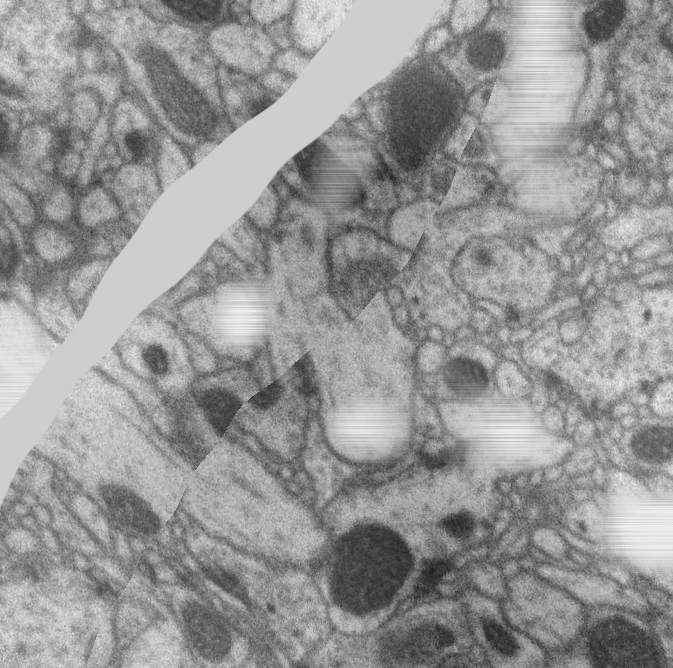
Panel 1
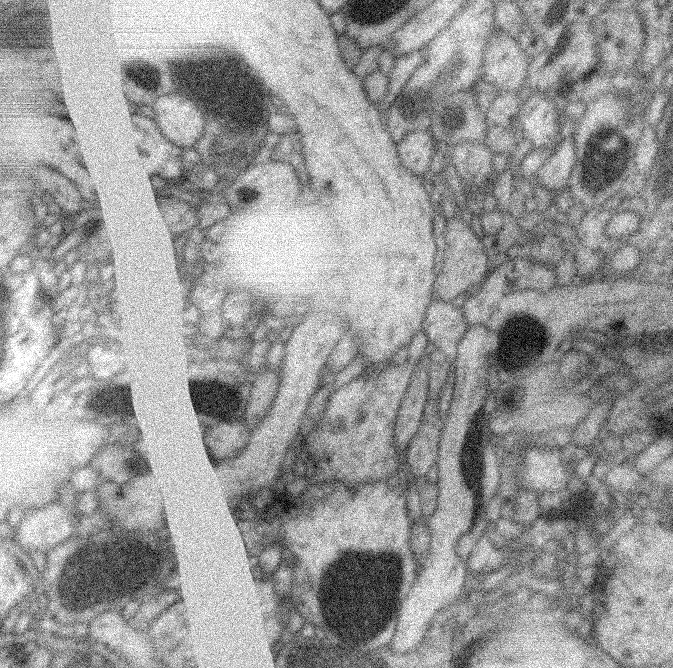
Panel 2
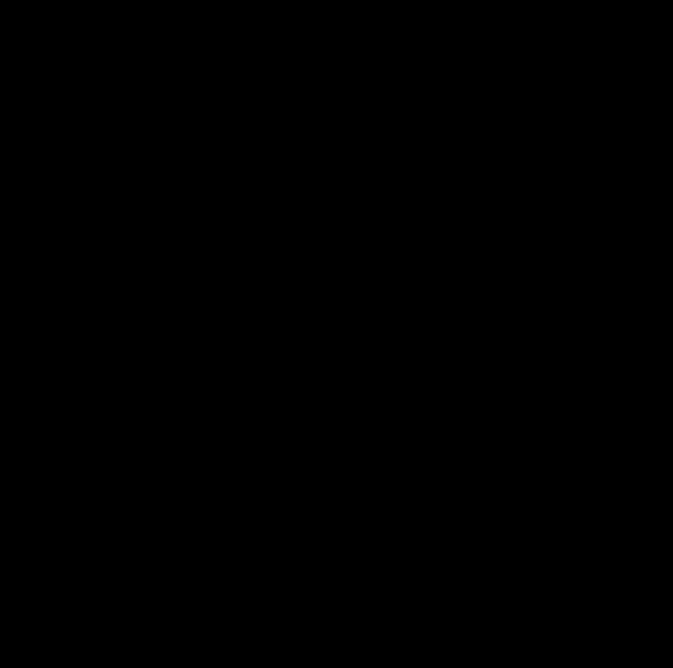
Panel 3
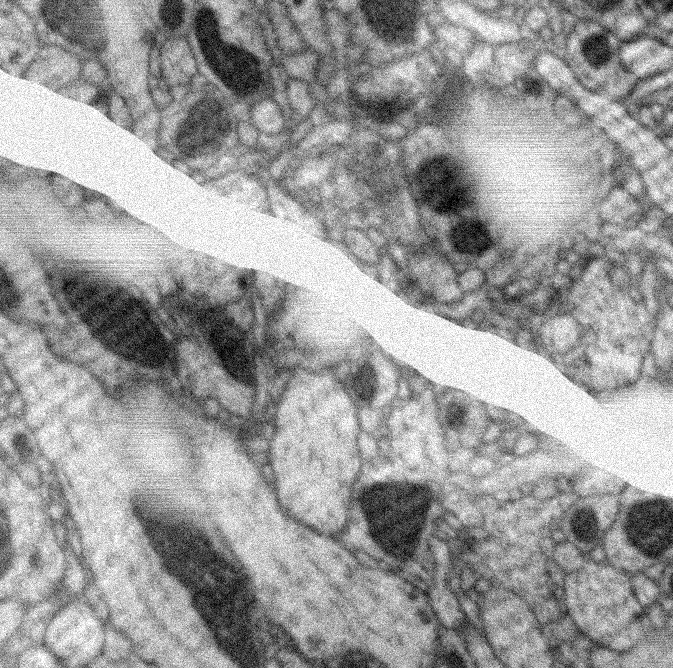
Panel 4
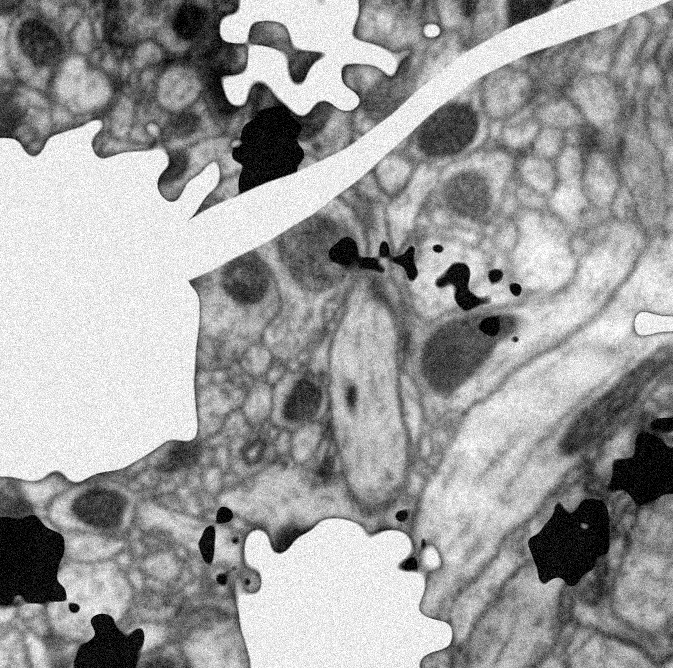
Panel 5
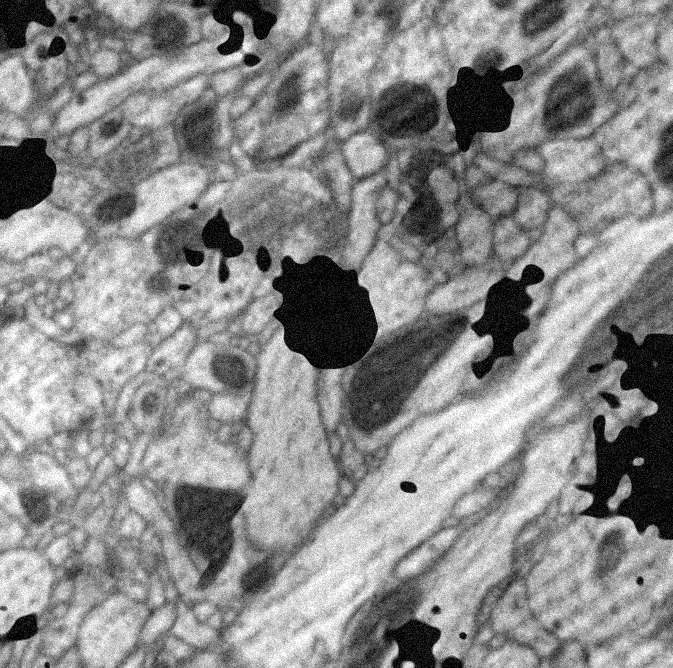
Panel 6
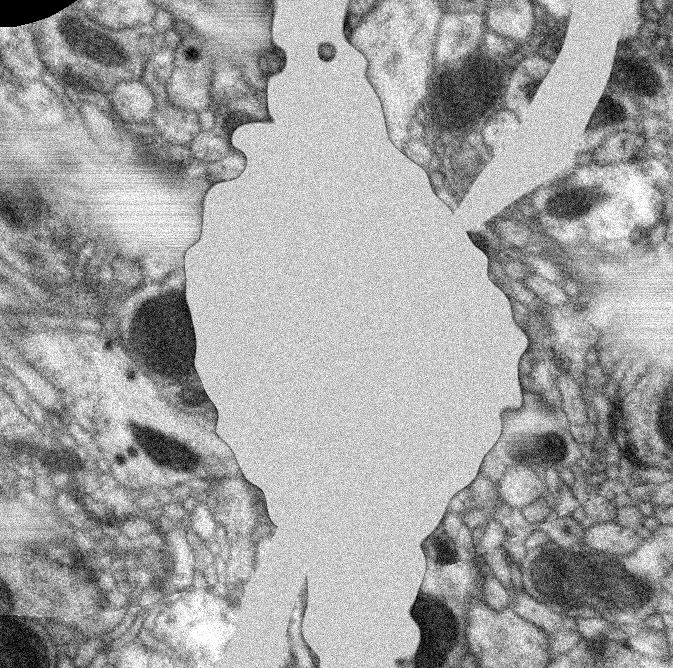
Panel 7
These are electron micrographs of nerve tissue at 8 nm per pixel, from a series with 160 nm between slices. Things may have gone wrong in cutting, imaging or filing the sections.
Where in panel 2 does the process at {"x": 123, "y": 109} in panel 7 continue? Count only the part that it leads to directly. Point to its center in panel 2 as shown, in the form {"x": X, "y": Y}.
{"x": 536, "y": 118}

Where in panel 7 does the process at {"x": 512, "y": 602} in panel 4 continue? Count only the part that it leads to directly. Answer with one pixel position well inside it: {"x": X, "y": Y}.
{"x": 505, "y": 646}

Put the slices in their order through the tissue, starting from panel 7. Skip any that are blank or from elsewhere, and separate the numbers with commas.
7, 2, 1, 5, 6, 4

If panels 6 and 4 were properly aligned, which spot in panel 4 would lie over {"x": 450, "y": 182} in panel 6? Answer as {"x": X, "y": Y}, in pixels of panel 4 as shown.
{"x": 170, "y": 102}

